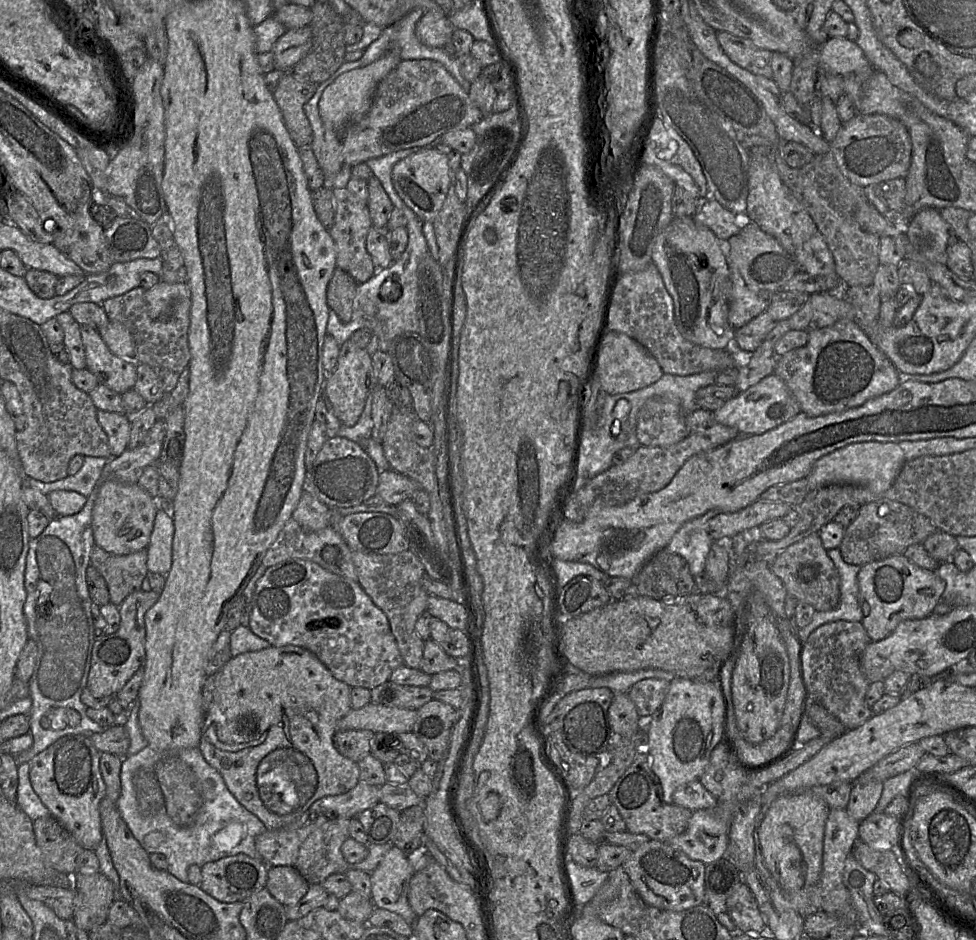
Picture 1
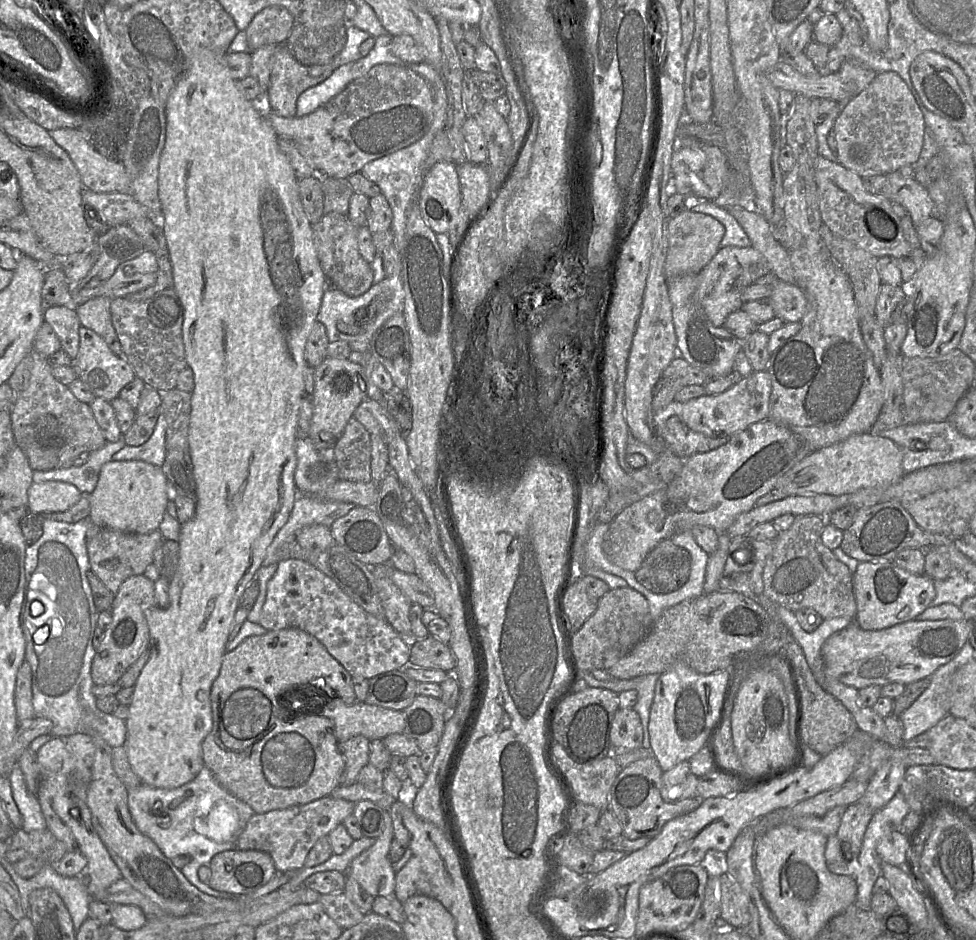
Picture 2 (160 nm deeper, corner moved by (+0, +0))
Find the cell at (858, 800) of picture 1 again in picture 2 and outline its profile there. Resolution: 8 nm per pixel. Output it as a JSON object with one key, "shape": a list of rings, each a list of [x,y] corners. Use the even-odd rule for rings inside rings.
{"shape":[[[861,802],[847,806],[836,834],[846,860],[850,861],[859,855],[865,831],[874,813]]]}

